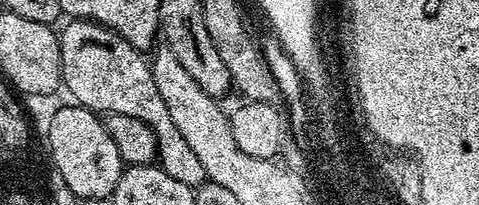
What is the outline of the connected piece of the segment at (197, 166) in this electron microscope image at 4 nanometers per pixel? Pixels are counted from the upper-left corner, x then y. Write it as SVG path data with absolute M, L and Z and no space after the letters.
M93 20L68 21L65 29L60 29L59 39L61 42L61 82L64 91L69 91L74 96L76 103L82 108L89 108L98 114L128 114L131 118L139 118L139 122L147 122L157 139L157 160L159 167L171 178L183 182L183 186L198 189L206 183L207 177L203 170L203 162L199 162L199 154L187 146L183 134L175 127L175 121L171 119L171 113L167 105L163 103L163 97L159 95L159 86L155 86L153 70L148 59L143 57L142 49L131 46L117 32L104 28L102 24L96 24Z

